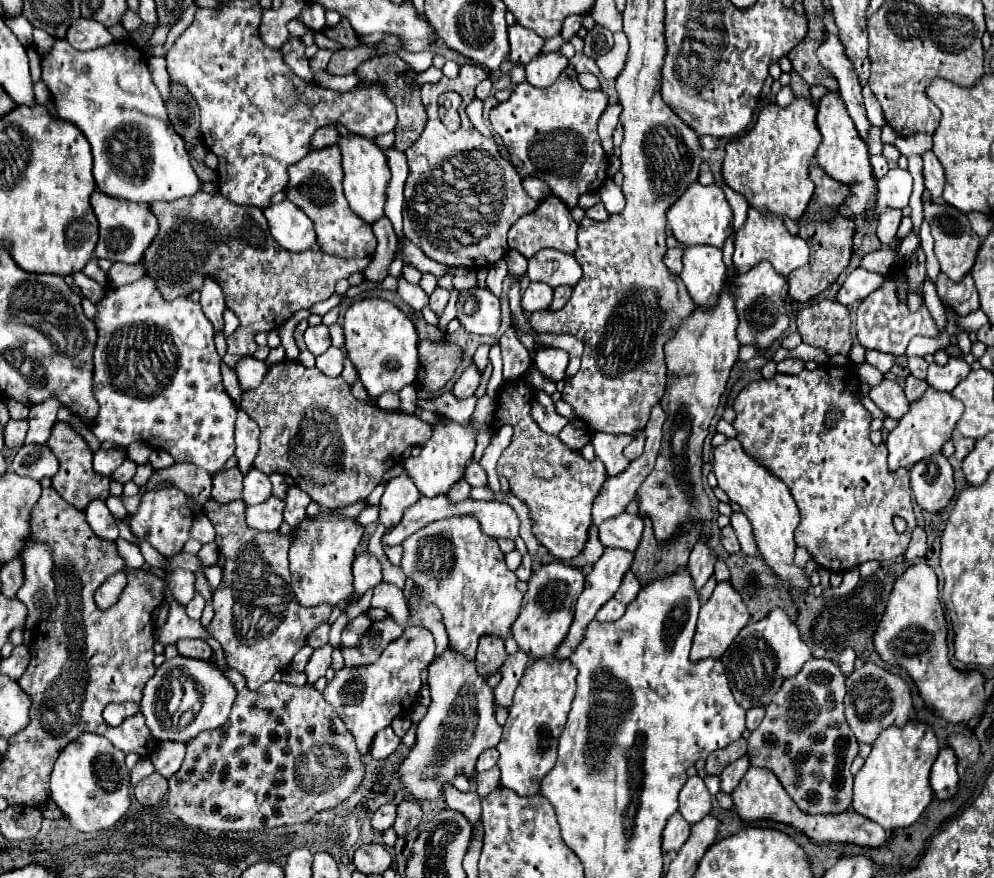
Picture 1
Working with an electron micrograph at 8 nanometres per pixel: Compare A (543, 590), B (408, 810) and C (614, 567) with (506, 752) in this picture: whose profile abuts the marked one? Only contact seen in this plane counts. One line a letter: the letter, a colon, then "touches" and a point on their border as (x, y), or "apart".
A: touches (544, 657)
B: apart
C: touches (561, 658)

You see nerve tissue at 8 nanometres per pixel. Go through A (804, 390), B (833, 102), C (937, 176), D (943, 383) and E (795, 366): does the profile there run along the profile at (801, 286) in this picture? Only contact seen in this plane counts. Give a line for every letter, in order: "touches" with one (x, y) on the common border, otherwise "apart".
A: apart
B: touches (843, 185)
C: apart
D: apart
E: apart

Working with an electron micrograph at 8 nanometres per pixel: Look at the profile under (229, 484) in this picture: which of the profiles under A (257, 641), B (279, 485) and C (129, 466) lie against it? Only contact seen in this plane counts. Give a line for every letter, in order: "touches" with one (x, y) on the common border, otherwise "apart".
A: touches (224, 502)
B: apart
C: apart

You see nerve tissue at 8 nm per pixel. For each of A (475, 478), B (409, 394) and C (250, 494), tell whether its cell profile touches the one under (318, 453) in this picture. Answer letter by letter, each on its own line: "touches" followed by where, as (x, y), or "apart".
A: apart
B: touches (407, 412)
C: touches (260, 470)

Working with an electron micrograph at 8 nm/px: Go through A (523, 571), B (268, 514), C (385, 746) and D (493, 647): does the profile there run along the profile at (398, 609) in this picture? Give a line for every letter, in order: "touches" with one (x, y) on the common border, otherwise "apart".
A: apart
B: apart
C: apart
D: apart

